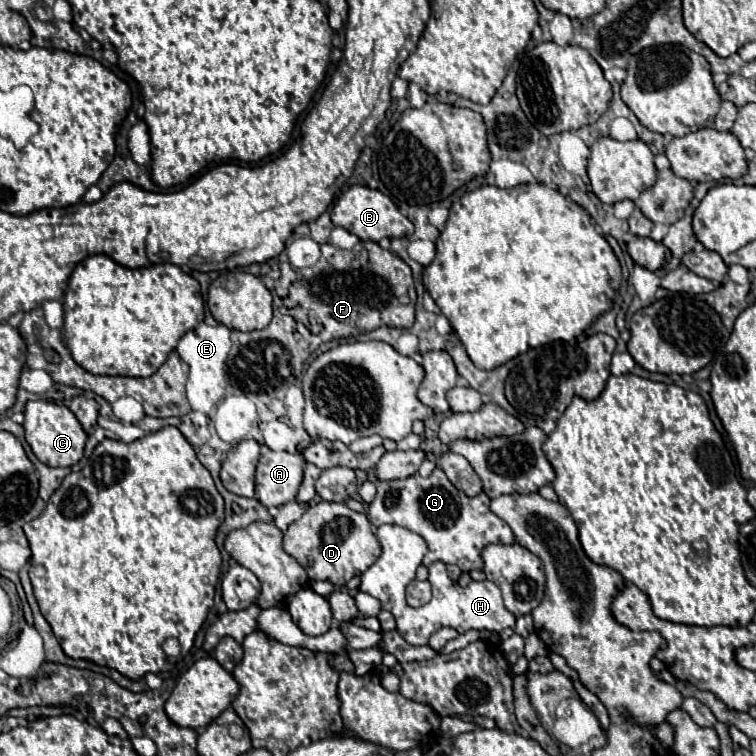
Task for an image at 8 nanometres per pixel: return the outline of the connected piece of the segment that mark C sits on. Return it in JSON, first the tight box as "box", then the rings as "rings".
{"box":[23,399,87,467],"rings":[[[43,399],[29,401],[25,407],[23,427],[25,427],[25,439],[31,445],[33,453],[49,467],[71,467],[83,457],[87,433],[83,431],[81,423],[67,405],[55,401],[43,401]]]}

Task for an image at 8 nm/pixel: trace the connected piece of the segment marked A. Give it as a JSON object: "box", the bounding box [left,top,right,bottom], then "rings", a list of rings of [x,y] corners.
{"box":[255,449,303,507],"rings":[[[265,449],[261,453],[255,475],[255,491],[265,507],[277,507],[293,501],[297,497],[301,481],[303,461],[299,455],[271,449]]]}

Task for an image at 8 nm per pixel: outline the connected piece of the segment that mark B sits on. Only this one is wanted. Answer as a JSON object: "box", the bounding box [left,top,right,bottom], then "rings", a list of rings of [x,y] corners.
{"box":[331,185,413,241],"rings":[[[353,185],[343,195],[337,197],[331,211],[331,221],[337,227],[343,227],[357,235],[361,241],[379,241],[383,237],[411,237],[413,235],[413,223],[399,213],[397,205],[383,195],[381,191],[369,189],[365,185]]]}

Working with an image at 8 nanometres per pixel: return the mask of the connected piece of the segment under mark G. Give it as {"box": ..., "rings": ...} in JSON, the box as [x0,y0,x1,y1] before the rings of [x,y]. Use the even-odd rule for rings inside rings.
{"box":[367,467,513,573],"rings":[[[437,467],[429,477],[411,475],[407,479],[395,481],[377,481],[377,495],[367,507],[367,519],[379,527],[385,523],[401,525],[417,535],[421,535],[429,547],[423,557],[423,565],[435,561],[453,563],[461,571],[469,573],[471,569],[481,569],[481,549],[489,543],[511,545],[513,531],[489,509],[489,497],[485,493],[469,499],[463,491],[453,487],[447,475]]]}

